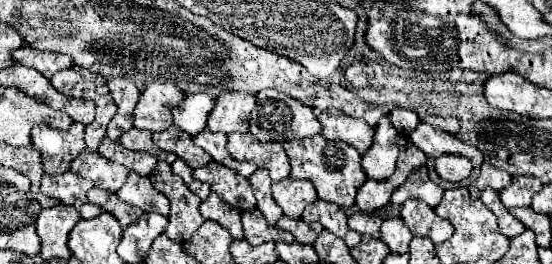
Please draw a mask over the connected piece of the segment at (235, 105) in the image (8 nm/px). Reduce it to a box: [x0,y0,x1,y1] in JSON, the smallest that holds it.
[207,92,255,132]

